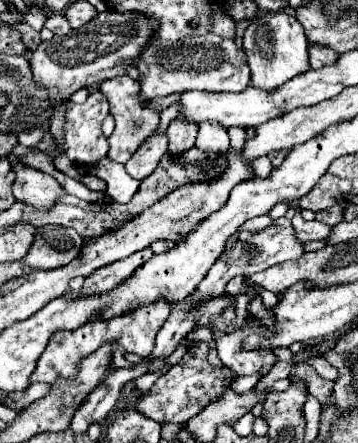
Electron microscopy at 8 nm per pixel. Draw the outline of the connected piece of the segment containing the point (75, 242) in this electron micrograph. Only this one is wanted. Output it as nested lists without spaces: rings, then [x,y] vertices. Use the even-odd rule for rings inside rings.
[[[45,225],[35,233],[35,241],[25,257],[25,263],[33,269],[55,269],[71,263],[83,245],[83,237],[79,237],[73,229]]]

